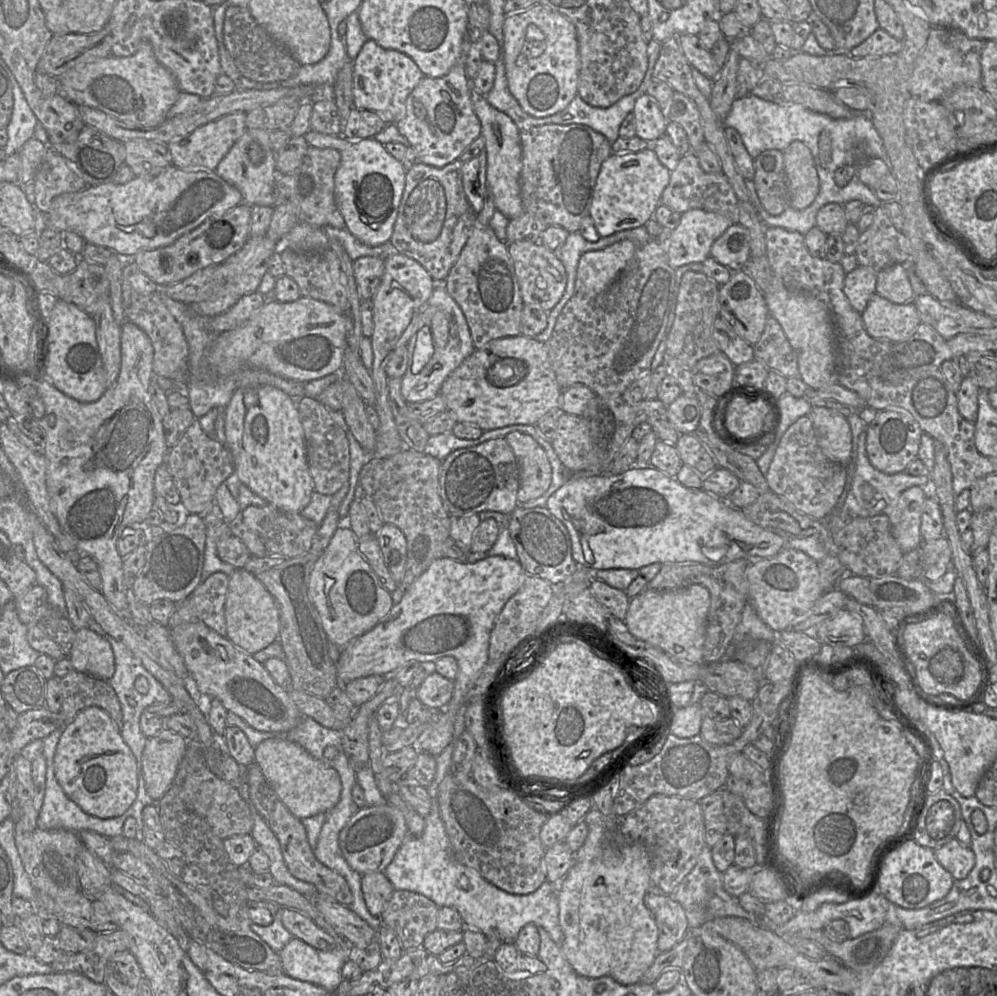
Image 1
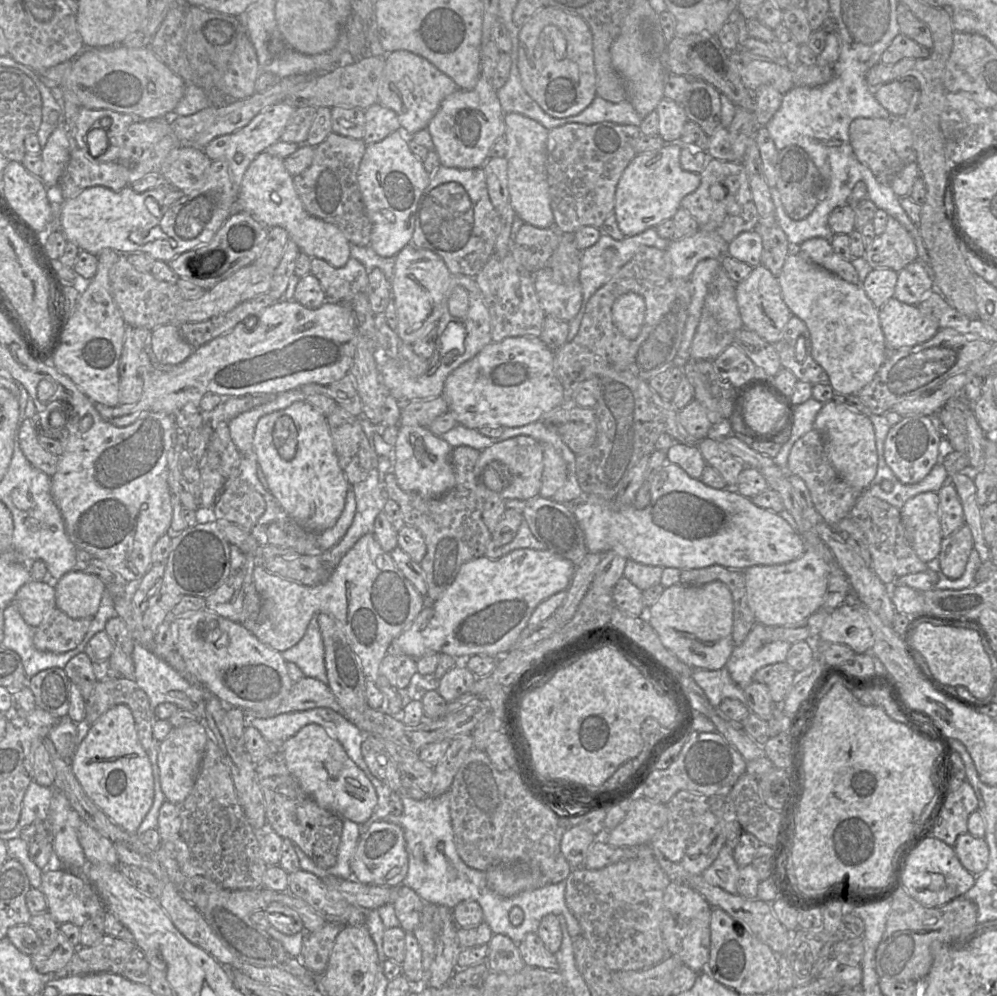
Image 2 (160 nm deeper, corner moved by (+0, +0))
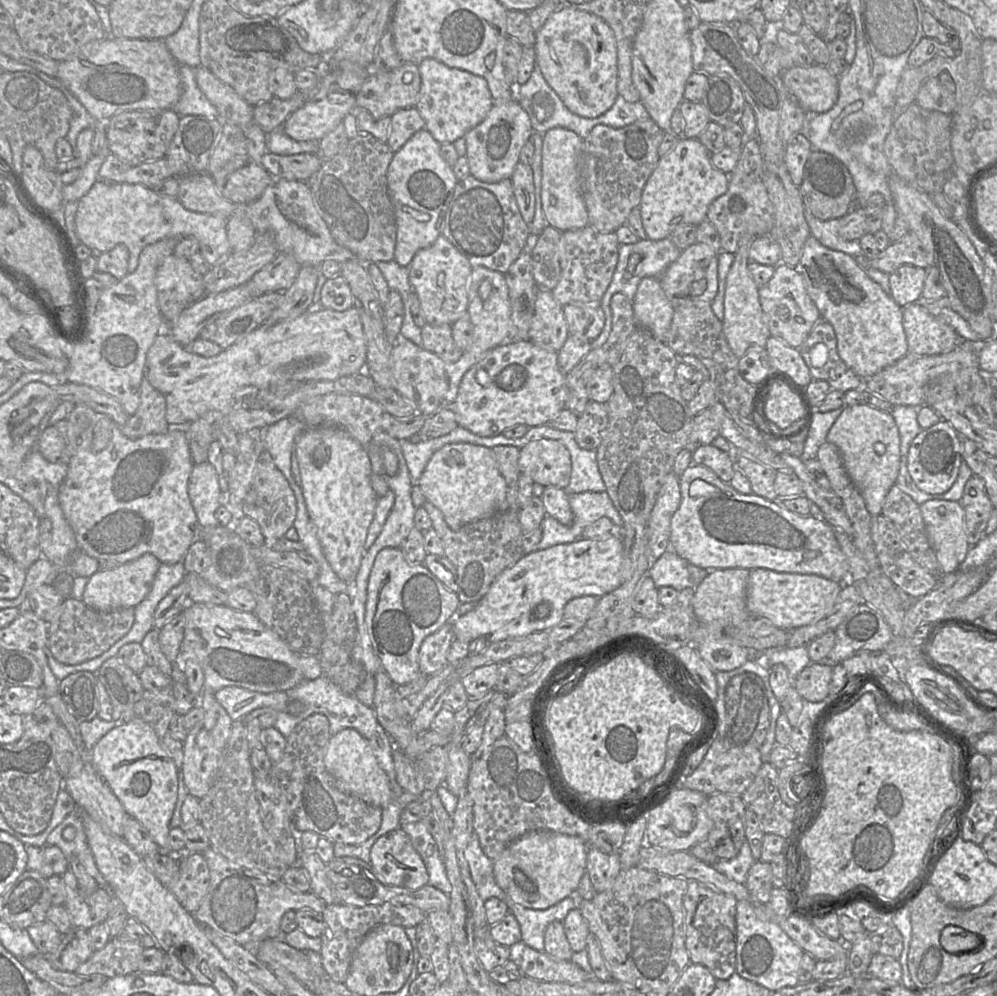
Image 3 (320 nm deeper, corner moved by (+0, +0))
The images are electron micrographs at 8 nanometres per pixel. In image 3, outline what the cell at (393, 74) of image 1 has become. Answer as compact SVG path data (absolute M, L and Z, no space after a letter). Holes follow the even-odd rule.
M425 58L417 64L421 87L415 106L425 122L425 129L439 143L453 144L472 128L480 124L496 103L487 81L475 74L449 67L442 62Z

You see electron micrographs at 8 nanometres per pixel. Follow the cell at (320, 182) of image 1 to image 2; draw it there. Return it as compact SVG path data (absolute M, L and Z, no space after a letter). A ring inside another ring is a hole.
M331 133L314 147L311 165L293 176L295 190L305 210L337 226L351 244L358 246L369 246L372 231L357 181L357 172L366 147L362 139Z

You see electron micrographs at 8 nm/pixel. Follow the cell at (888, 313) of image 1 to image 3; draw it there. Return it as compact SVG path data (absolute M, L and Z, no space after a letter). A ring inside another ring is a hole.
M919 303L902 307L902 314L908 352L911 354L944 354L952 351L962 340L952 327L931 315Z

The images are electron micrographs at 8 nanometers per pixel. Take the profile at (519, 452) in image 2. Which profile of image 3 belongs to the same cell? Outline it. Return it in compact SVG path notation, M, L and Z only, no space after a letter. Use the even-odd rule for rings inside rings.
M540 439L520 447L519 468L521 475L530 477L543 487L566 488L571 477L571 456L564 444L553 439Z

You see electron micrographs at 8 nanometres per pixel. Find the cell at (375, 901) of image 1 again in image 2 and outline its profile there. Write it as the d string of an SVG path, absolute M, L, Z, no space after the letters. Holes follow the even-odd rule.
M400 885L396 890L397 898L392 905L399 920L400 928L406 932L412 932L419 924L425 902L407 886Z

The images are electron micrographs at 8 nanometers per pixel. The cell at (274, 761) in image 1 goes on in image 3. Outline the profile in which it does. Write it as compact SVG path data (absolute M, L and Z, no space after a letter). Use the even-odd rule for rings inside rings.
M352 728L342 729L330 738L324 756L327 771L334 777L337 787L350 796L369 805L385 809L397 796L391 790L389 778L379 766L369 741Z

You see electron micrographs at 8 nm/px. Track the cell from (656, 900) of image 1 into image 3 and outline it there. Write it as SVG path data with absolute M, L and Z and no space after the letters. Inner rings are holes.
M689 881L683 897L685 947L691 963L705 966L717 980L726 980L736 972L736 906L738 900L696 881Z

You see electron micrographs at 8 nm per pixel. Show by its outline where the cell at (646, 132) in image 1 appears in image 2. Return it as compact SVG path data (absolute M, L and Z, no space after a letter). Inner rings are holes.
M663 98L655 112L659 116L658 135L665 143L678 143L684 125L688 122L682 104L669 98Z

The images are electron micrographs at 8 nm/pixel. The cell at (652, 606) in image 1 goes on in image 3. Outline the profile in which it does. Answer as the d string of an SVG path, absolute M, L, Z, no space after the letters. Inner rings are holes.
M743 568L716 569L710 572L694 590L692 605L694 614L698 620L698 628L693 632L693 642L684 645L693 645L706 663L716 671L731 671L742 666L749 660L748 649L737 644L730 637L723 634L728 626L736 626L751 616L746 605L746 594L750 570Z

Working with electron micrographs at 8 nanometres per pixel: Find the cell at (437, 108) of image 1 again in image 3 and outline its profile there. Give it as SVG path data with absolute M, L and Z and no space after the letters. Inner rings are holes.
M516 100L496 102L485 119L462 138L470 175L488 183L510 179L520 161L520 151L533 132L529 115Z

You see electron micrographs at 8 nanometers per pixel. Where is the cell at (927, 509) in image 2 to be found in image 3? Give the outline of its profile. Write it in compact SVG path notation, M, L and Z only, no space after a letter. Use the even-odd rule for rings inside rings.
M931 499L919 506L941 573L956 572L970 549L964 526L964 509L959 502L945 499Z

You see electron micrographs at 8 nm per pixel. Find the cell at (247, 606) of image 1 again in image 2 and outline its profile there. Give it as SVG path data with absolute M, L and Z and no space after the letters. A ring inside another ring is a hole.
M262 566L254 567L252 580L262 600L259 622L249 623L244 620L242 624L260 642L272 649L283 652L303 638L314 616L320 611L319 586L305 586L282 578L267 571Z

